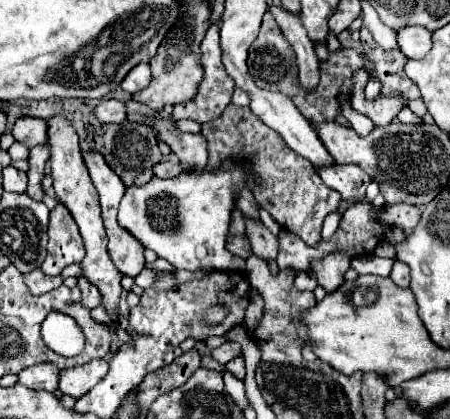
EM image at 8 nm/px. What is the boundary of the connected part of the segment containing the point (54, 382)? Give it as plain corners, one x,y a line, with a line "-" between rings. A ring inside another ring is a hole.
40,363
40,365
34,365
34,367
28,367
24,369
18,377
24,387
30,387
30,389
46,389
46,391
56,391
58,389
58,373
60,369
56,369
54,365
50,363

